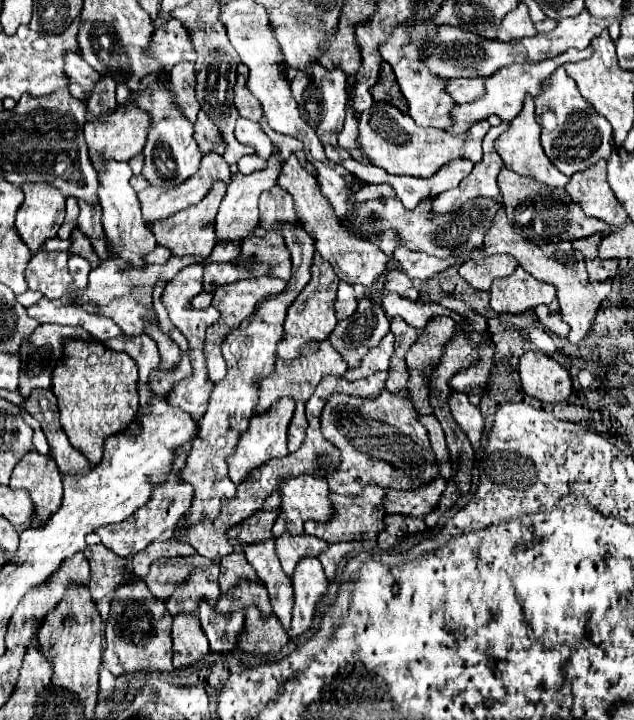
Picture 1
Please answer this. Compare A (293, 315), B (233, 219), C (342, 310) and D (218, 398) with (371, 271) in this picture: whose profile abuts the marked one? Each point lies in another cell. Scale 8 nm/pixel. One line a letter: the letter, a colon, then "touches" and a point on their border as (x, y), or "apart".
A: touches (330, 264)
B: touches (279, 172)
C: touches (347, 282)
D: touches (310, 234)

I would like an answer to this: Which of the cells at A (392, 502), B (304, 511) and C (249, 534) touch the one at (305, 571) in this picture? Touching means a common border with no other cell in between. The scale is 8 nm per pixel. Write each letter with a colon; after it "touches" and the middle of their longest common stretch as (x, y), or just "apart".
A: apart
B: apart
C: apart

